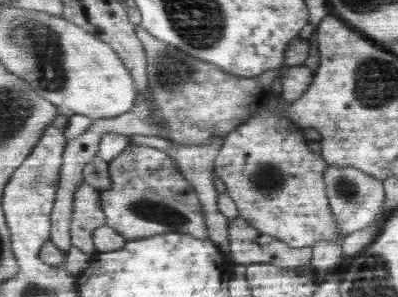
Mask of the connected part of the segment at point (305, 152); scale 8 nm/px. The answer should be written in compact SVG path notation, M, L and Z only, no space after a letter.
M266 105L255 116L225 135L223 149L216 159L216 172L226 191L236 203L238 215L260 233L271 235L294 248L313 247L317 242L337 242L340 226L329 207L323 172L327 165L321 155L307 149L303 127L292 122L280 111L268 111Z

